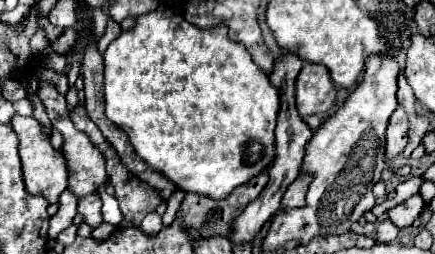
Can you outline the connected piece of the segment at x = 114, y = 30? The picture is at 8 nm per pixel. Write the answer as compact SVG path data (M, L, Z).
M109 20L109 24L107 24L107 30L105 30L105 34L103 34L103 38L97 42L97 48L99 48L99 52L103 54L105 50L107 50L107 46L117 38L121 34L121 26L115 22L115 20Z

